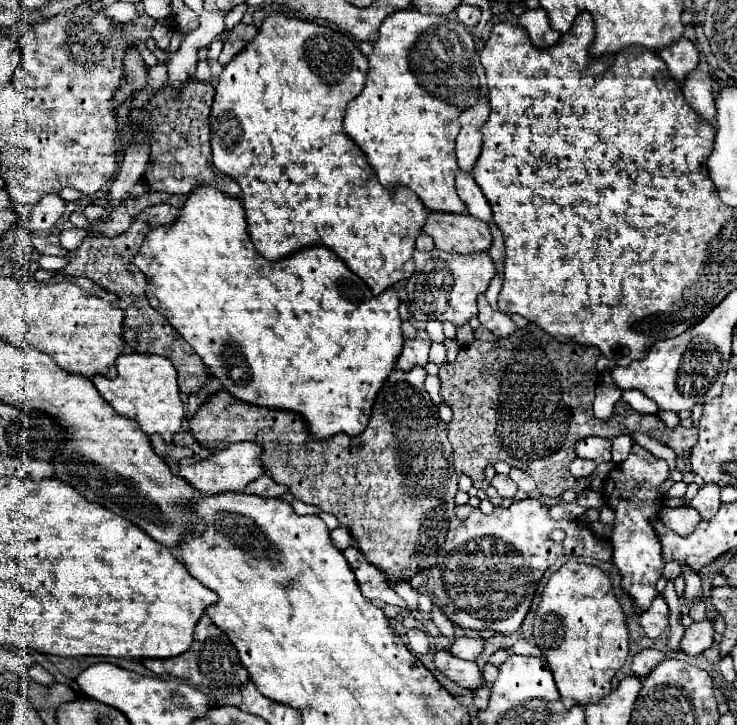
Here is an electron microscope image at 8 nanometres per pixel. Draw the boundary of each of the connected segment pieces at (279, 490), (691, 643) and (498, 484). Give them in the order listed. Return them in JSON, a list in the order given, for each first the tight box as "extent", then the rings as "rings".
[{"extent":[244,474,288,498],"rings":[[[264,474],[264,476],[256,478],[254,482],[250,482],[250,484],[244,488],[244,492],[248,492],[248,494],[252,492],[252,494],[262,496],[262,498],[280,498],[282,494],[288,492],[288,488],[284,488],[282,484],[276,484],[272,478],[268,478],[268,476]]]},{"extent":[680,618,714,656],"rings":[[[710,618],[692,622],[680,640],[680,650],[692,656],[702,654],[706,648],[710,648],[712,636],[714,636],[714,622]]]},{"extent":[492,474,518,498],"rings":[[[496,474],[496,476],[492,478],[492,486],[498,490],[498,494],[500,494],[502,498],[512,498],[512,496],[518,492],[518,486],[516,486],[514,480],[512,480],[510,476],[506,476],[506,474]]]}]

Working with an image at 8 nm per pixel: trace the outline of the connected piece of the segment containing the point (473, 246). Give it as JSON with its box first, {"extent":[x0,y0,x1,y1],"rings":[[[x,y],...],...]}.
{"extent":[422,212,492,252],"rings":[[[430,212],[422,232],[428,234],[436,248],[444,252],[486,252],[492,244],[488,224],[468,214]]]}

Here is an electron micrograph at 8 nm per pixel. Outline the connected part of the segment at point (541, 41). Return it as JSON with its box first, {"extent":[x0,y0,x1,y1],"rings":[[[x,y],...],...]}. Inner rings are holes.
{"extent":[518,8,558,48],"rings":[[[542,8],[536,10],[526,10],[520,18],[518,18],[520,26],[524,26],[528,30],[528,36],[532,40],[532,44],[536,44],[538,48],[548,48],[558,40],[558,32],[550,28],[548,24],[548,14]]]}

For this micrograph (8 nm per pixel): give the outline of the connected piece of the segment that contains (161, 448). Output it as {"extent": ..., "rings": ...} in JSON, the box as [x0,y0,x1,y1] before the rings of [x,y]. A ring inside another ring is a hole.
{"extent":[150,436,194,474],"rings":[[[150,436],[150,444],[154,448],[154,452],[170,466],[170,470],[174,474],[178,474],[180,470],[180,460],[182,458],[188,458],[188,456],[194,456],[194,452],[190,448],[184,448],[184,446],[176,446],[176,444],[166,444],[162,440],[162,436]]]}

